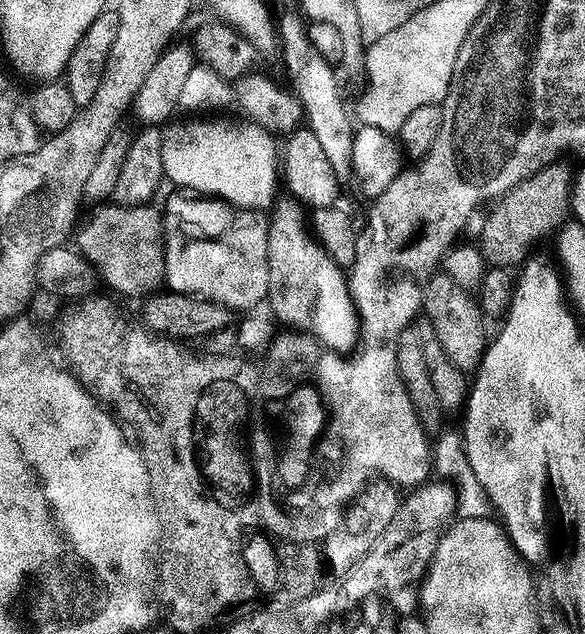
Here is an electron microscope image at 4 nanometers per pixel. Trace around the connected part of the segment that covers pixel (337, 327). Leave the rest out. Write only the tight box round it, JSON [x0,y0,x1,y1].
[266,198,360,353]

